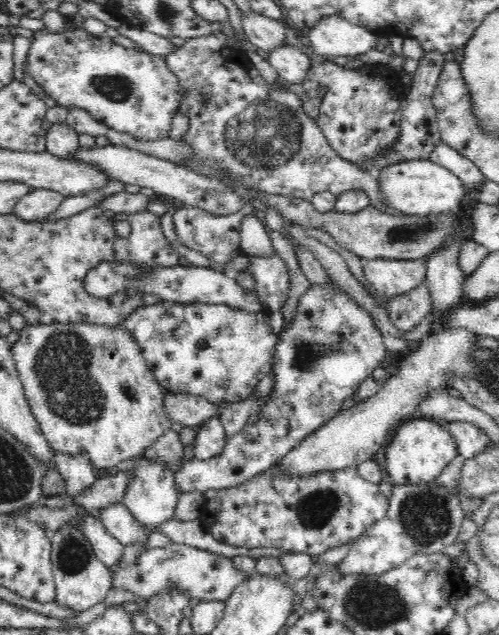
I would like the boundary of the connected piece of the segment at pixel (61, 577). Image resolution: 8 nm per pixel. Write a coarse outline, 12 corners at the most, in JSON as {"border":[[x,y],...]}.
{"border":[[77,524],[51,532],[58,604],[104,602],[110,568]]}

